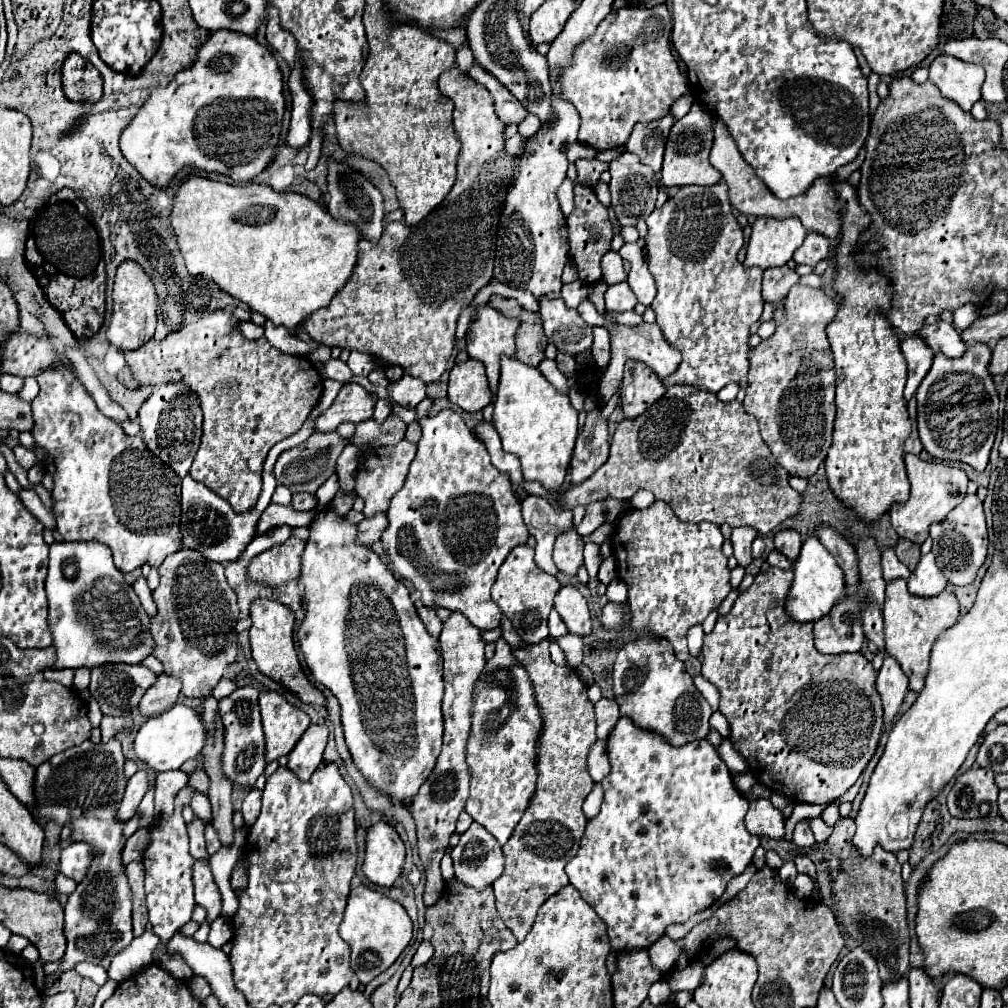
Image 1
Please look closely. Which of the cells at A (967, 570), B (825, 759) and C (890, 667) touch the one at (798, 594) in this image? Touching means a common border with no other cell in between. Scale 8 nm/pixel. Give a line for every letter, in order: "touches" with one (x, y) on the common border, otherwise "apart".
A: apart
B: touches (785, 599)
C: apart

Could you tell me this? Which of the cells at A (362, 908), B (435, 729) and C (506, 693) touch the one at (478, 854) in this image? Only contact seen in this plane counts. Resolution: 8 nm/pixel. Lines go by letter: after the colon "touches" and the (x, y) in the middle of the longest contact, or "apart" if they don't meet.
A: apart
B: apart
C: touches (489, 832)

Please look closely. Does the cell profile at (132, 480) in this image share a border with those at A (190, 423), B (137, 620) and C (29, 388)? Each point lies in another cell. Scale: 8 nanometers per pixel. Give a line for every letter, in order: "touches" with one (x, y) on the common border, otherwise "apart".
A: touches (157, 457)
B: touches (101, 542)
C: touches (38, 388)

